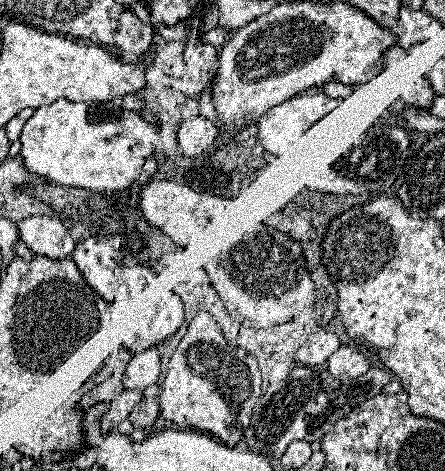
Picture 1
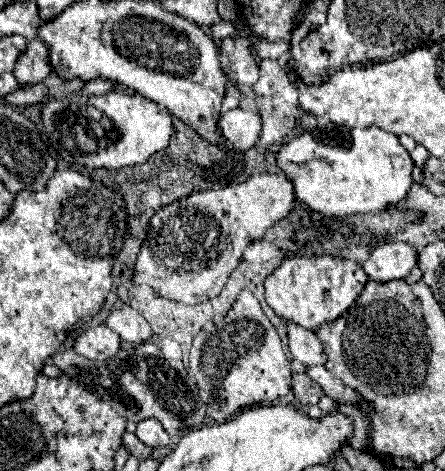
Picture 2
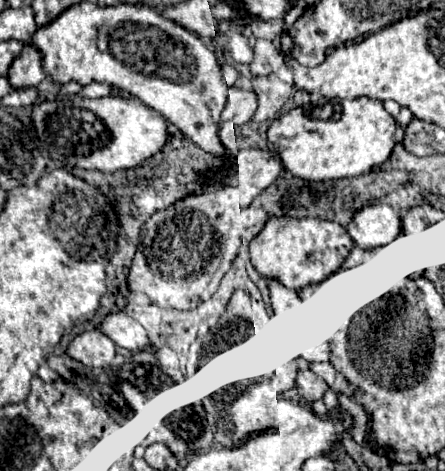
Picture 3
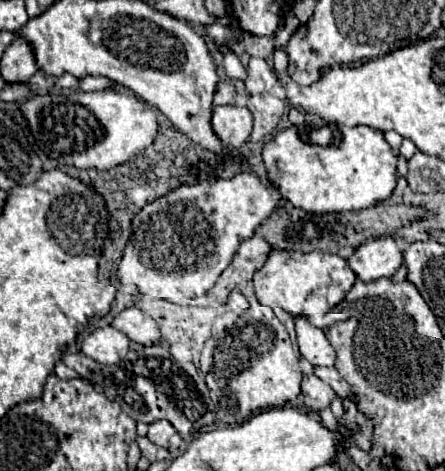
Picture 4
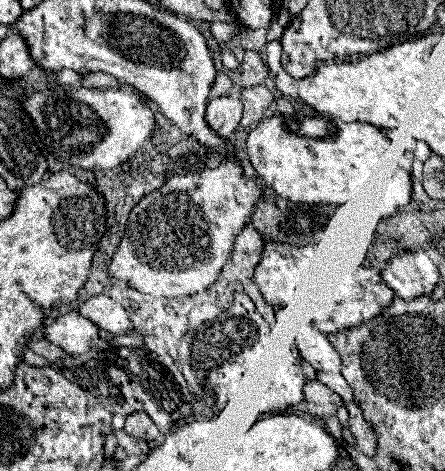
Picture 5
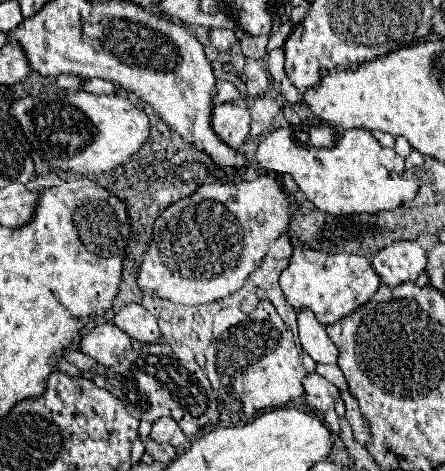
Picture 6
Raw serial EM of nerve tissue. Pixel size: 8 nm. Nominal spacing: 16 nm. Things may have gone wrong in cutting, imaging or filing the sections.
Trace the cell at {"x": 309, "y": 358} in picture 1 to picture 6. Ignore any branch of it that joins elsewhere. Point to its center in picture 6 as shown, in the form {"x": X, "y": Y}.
{"x": 135, "y": 320}

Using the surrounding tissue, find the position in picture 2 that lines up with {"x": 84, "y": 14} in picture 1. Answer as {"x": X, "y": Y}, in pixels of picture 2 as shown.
{"x": 354, "y": 38}

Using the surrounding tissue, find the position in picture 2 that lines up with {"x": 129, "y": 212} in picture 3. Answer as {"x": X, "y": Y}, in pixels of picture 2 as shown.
{"x": 134, "y": 208}

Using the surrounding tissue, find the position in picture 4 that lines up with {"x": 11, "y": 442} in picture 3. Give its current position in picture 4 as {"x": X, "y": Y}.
{"x": 27, "y": 439}

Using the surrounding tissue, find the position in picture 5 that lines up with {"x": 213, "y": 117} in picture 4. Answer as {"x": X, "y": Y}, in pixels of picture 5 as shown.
{"x": 206, "y": 110}

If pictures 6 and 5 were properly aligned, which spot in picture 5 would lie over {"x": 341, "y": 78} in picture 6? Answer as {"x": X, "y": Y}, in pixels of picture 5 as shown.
{"x": 340, "y": 70}

